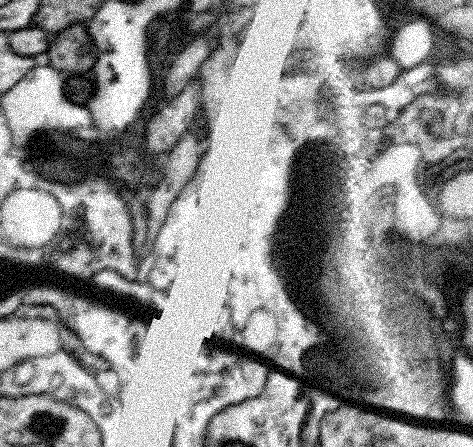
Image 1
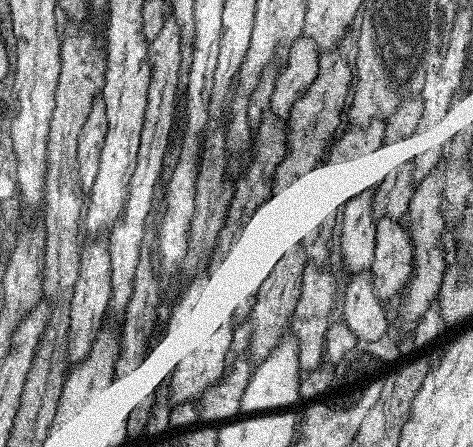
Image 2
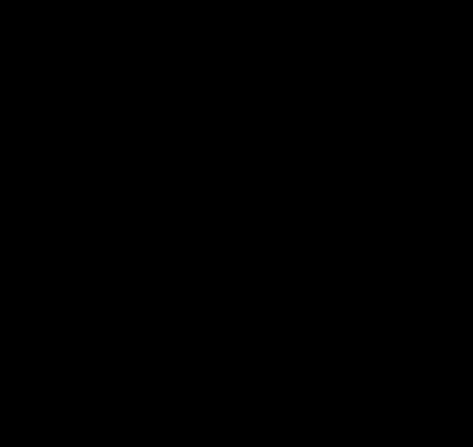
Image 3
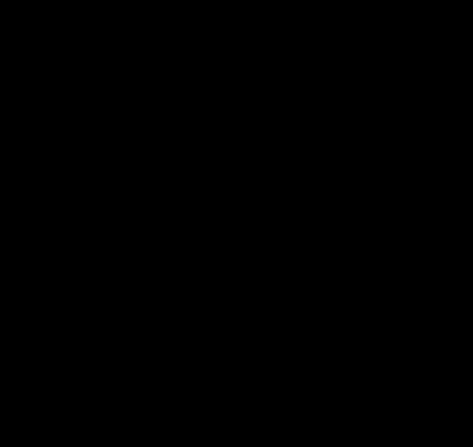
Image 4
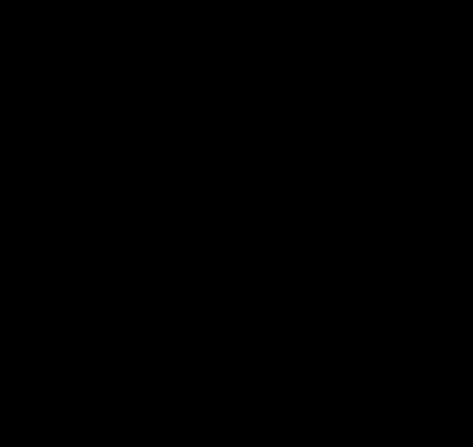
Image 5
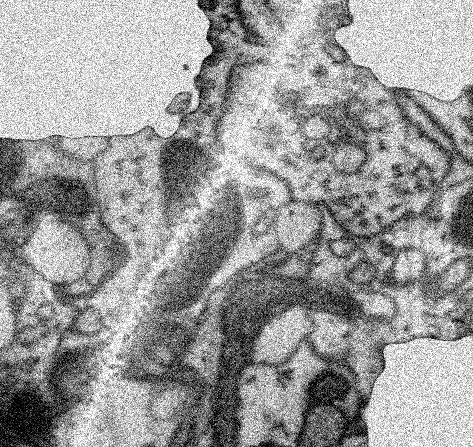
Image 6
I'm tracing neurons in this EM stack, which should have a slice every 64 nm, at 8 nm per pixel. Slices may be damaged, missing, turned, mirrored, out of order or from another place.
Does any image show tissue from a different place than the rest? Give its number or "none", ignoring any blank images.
2

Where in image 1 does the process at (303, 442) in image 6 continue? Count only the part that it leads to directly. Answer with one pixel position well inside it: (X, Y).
(74, 49)

